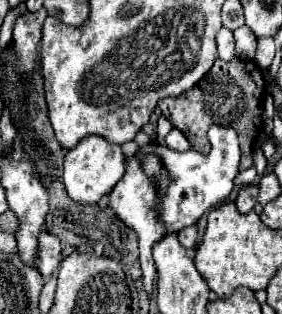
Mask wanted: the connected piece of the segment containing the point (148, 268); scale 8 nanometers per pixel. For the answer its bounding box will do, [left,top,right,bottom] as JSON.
[108,124,240,294]

